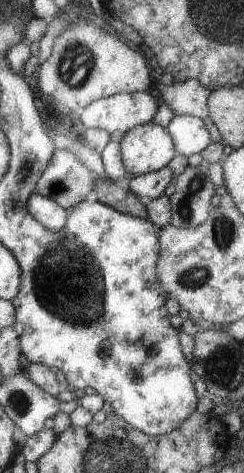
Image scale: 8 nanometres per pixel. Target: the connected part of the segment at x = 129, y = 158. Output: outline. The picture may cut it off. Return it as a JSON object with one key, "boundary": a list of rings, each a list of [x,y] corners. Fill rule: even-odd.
{"boundary":[[[151,122],[129,129],[118,140],[125,168],[133,176],[160,171],[175,157],[176,145],[170,132]]]}

